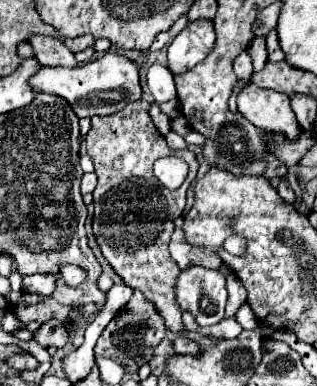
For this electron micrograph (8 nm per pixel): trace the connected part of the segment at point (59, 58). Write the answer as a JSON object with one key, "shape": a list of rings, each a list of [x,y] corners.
{"shape":[[[35,35],[29,39],[29,43],[35,49],[35,57],[41,65],[49,65],[49,67],[75,67],[75,55],[55,37],[43,37],[43,35]]]}

